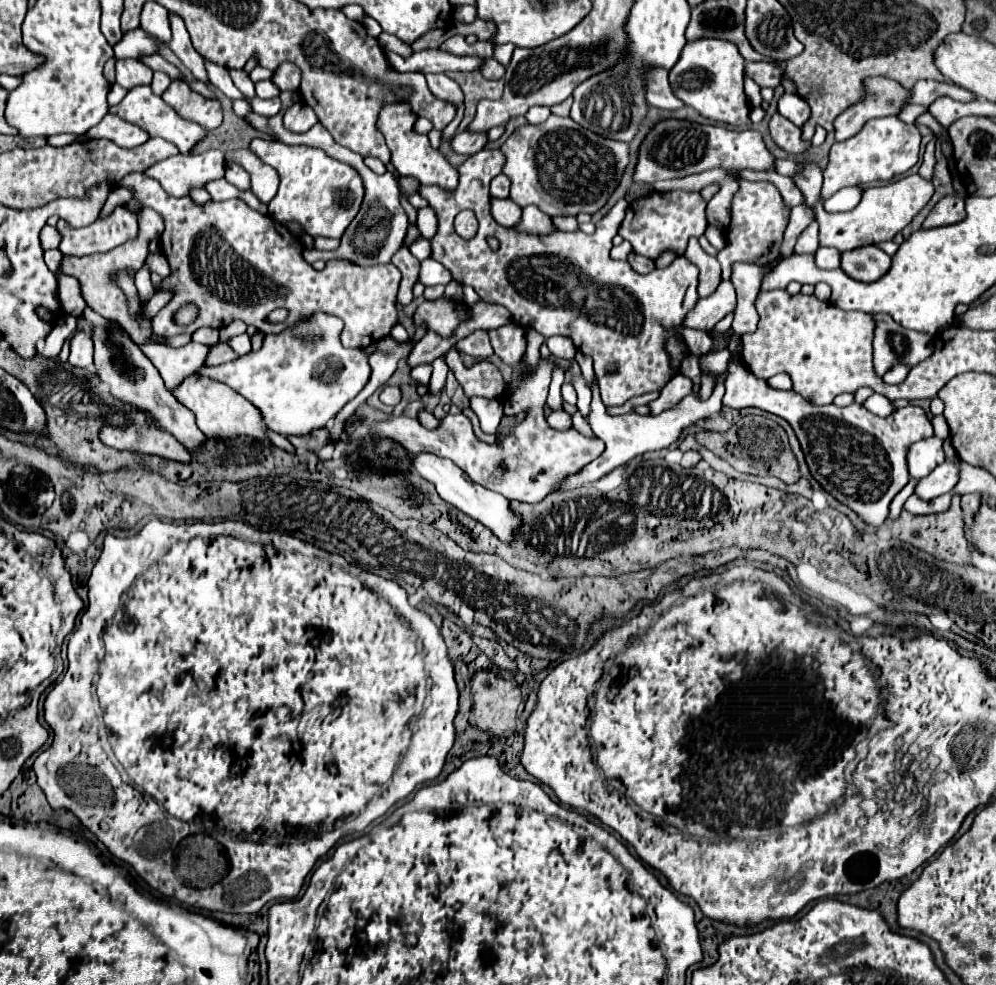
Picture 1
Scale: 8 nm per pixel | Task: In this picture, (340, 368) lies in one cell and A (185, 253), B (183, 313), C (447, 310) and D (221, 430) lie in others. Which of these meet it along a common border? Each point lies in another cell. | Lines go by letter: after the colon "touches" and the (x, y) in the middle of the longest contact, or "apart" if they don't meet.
A: touches (339, 332)
B: apart
C: apart
D: touches (236, 392)

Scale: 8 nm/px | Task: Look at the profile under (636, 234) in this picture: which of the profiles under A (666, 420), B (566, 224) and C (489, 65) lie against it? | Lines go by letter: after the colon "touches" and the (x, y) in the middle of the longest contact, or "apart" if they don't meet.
A: apart
B: apart
C: apart

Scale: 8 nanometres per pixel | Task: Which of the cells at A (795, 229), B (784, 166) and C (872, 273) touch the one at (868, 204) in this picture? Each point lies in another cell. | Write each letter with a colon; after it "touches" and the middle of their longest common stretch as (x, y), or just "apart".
A: touches (813, 209)
B: touches (800, 173)
C: touches (858, 247)

